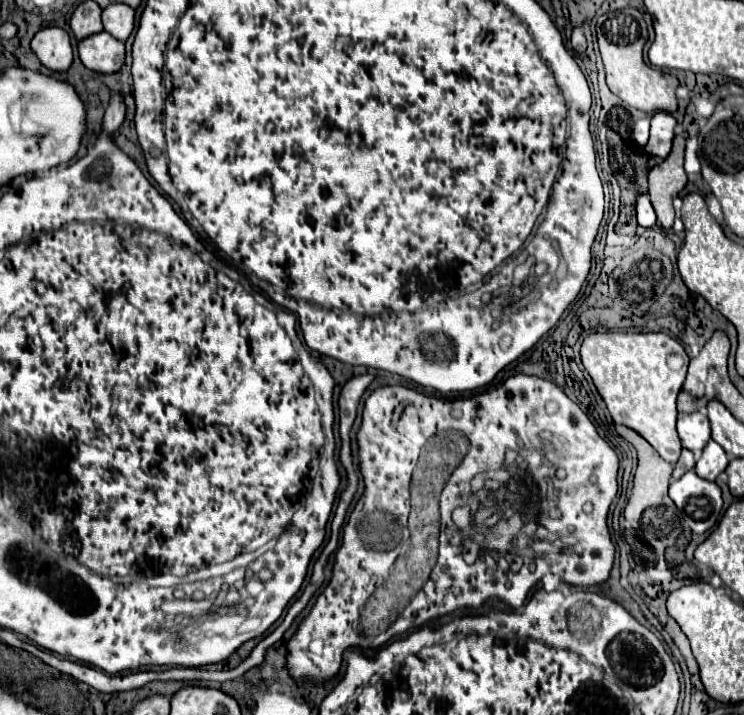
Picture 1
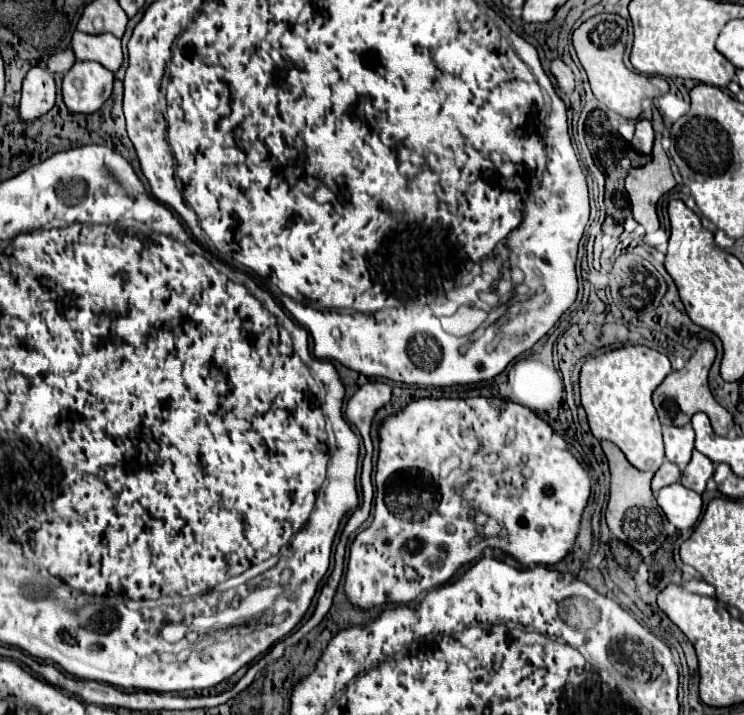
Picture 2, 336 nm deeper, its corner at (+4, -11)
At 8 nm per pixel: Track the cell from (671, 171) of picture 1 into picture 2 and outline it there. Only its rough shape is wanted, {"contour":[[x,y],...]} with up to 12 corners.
{"contour":[[655,137],[651,161],[631,169],[625,189],[633,219],[659,229],[657,199],[675,187],[669,157]]}

